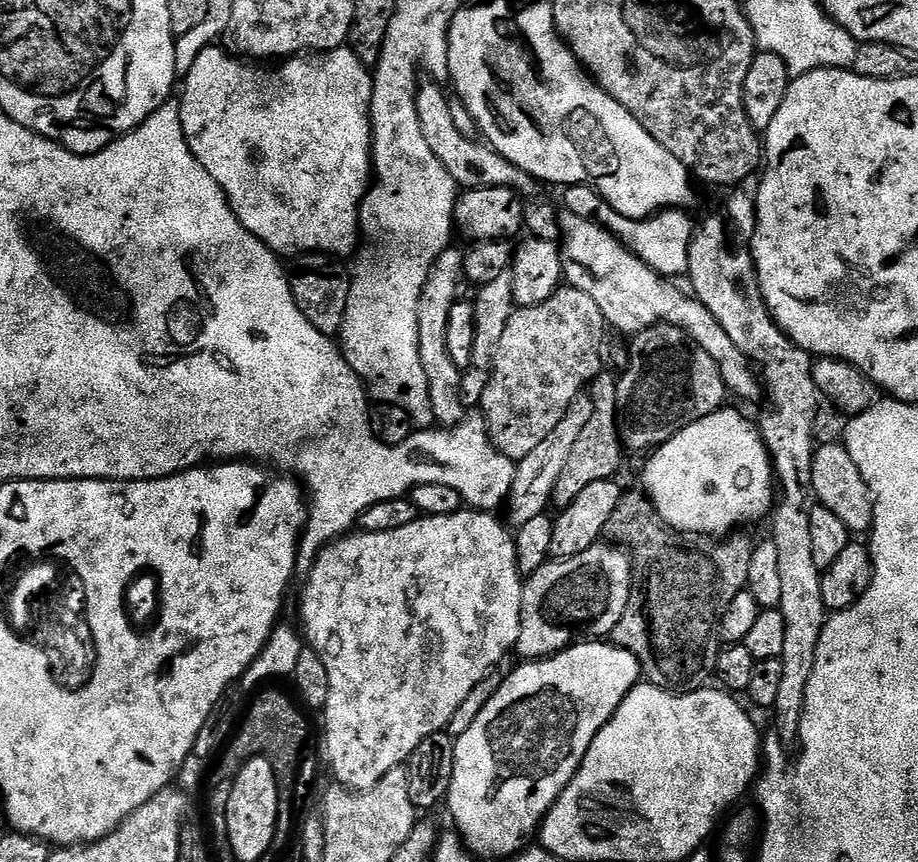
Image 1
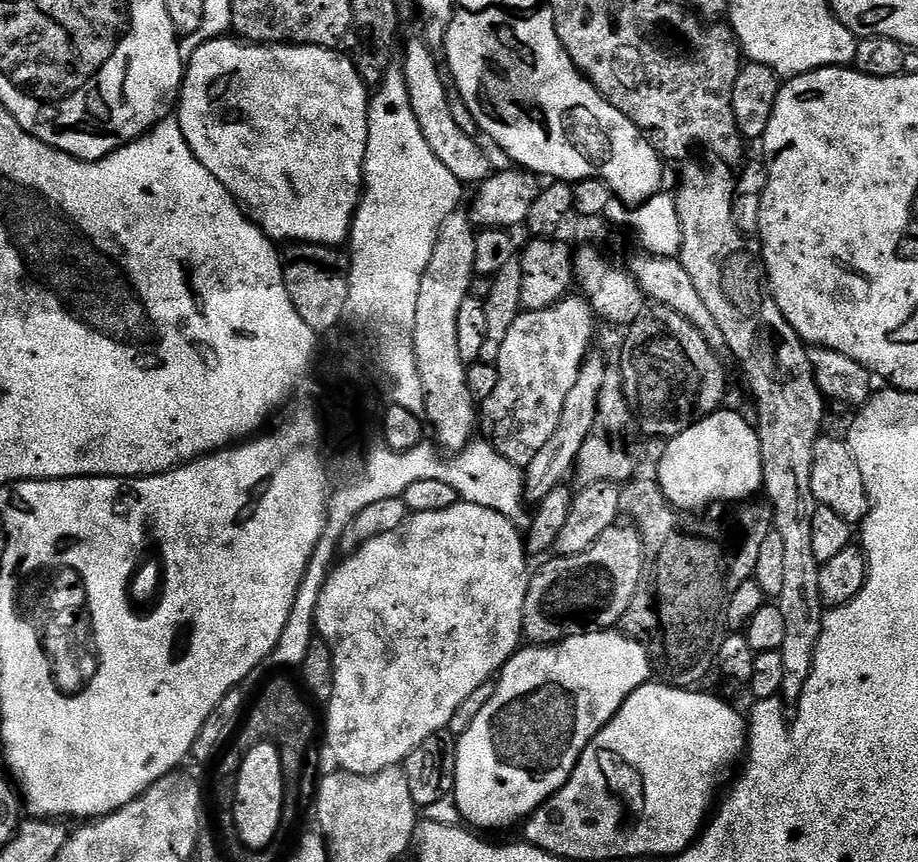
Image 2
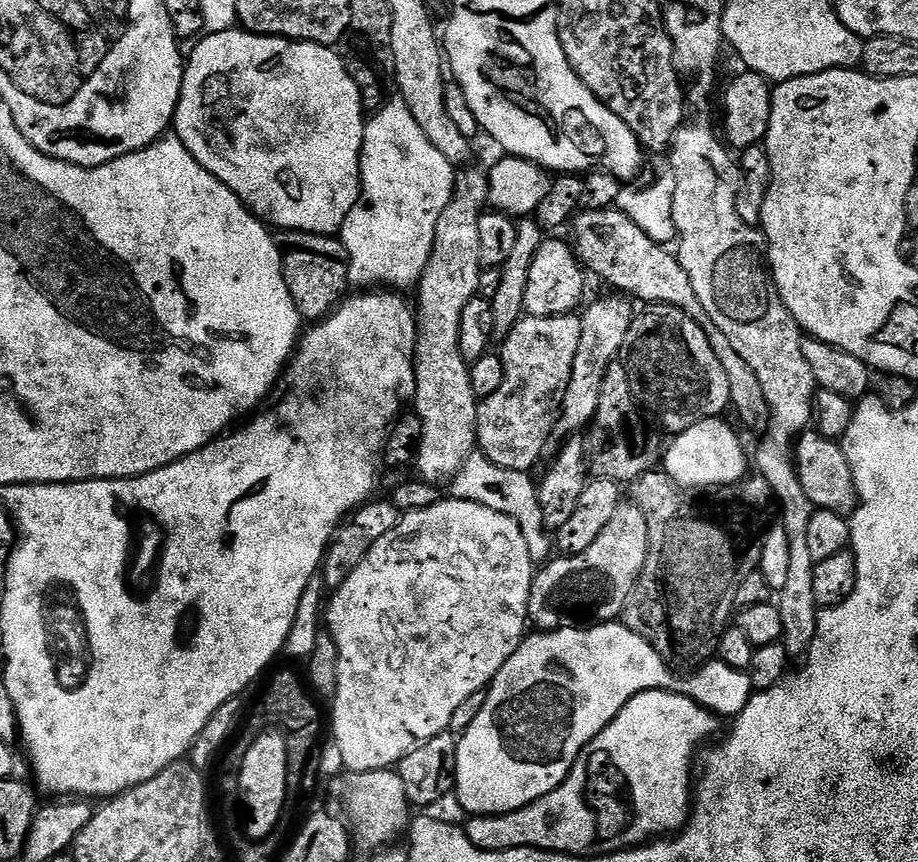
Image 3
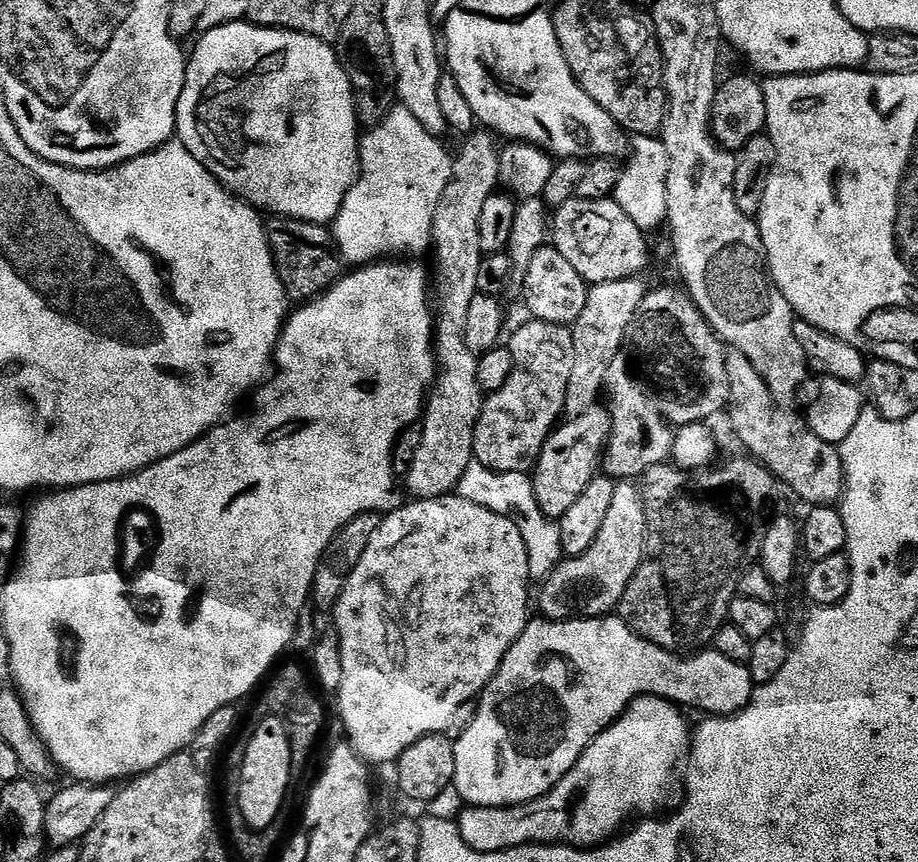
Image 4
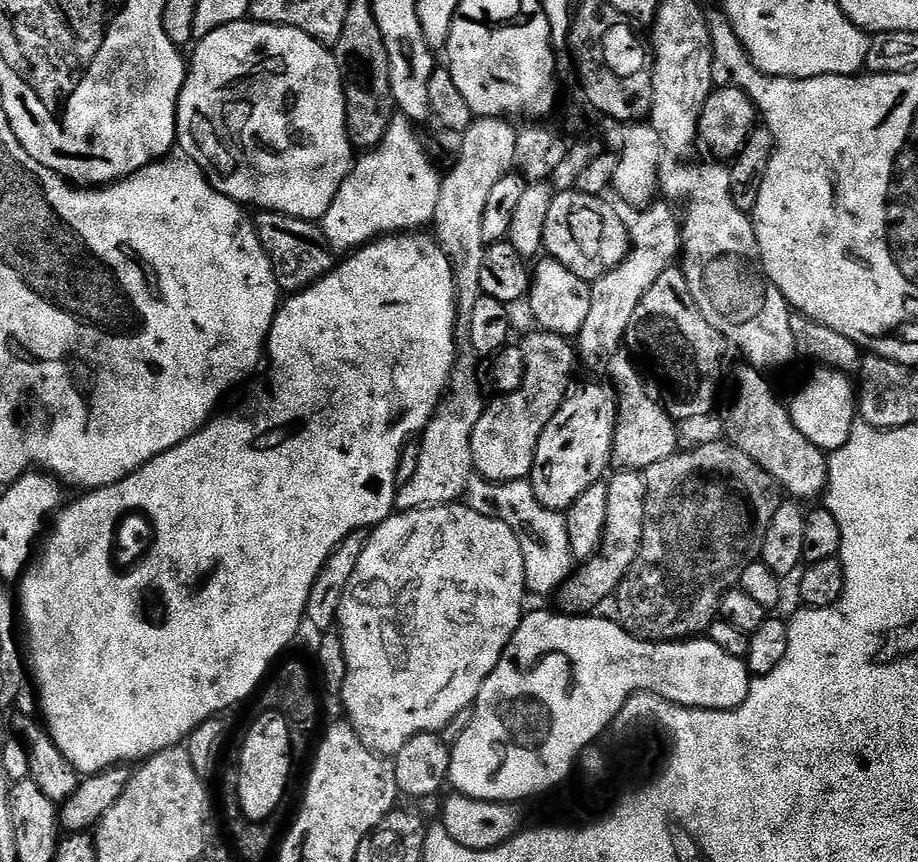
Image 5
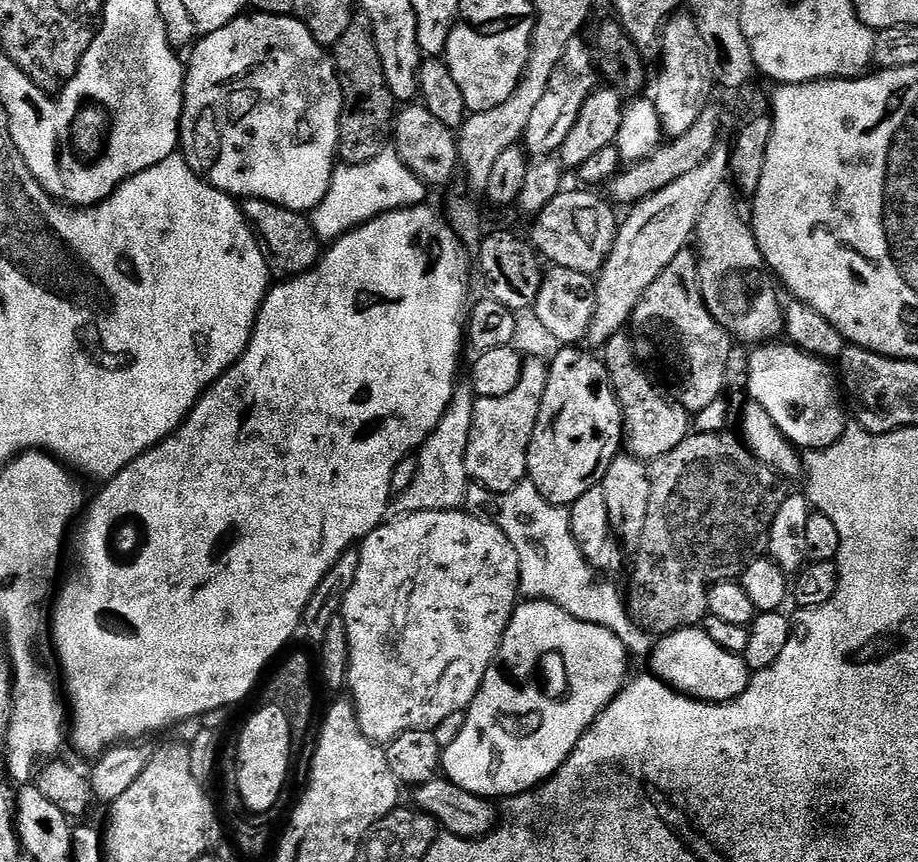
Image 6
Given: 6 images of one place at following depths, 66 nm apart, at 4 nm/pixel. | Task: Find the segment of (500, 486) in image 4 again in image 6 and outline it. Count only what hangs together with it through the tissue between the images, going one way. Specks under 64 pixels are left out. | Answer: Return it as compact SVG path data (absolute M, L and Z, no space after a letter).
M530 482L519 484L514 490L503 493L500 504L500 517L498 523L501 530L510 538L510 542L518 550L518 562L520 563L520 591L525 597L548 600L557 604L562 610L566 610L574 618L585 620L591 624L600 624L615 633L616 637L624 643L633 657L647 657L654 647L654 640L647 632L637 628L632 617L629 616L625 597L612 584L603 584L597 573L588 564L588 559L578 550L578 546L572 537L570 530L570 518L568 508L551 504L544 500L542 494Z

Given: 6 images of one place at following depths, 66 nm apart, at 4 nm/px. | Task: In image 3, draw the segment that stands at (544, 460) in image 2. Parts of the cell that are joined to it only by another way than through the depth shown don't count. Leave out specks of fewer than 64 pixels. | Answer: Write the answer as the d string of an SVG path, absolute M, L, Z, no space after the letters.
M612 295L616 296L604 296L601 300L594 301L588 309L587 307L583 309L582 342L578 344L578 354L574 356L574 370L570 374L570 386L566 386L566 398L560 407L560 420L552 431L553 441L575 437L596 419L598 398L602 394L602 382L613 367L612 359L615 356L617 359L621 355L626 330L630 330L634 315L634 308L627 304L629 301L623 295Z

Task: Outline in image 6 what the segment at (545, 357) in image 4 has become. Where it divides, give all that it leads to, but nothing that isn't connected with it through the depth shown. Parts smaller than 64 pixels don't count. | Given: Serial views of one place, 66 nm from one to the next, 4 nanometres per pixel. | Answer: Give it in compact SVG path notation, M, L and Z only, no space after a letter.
M525 359L522 378L502 398L481 396L476 402L472 433L466 452L468 475L484 488L503 494L525 483L528 451L540 422L540 407L546 394L549 365L543 359Z

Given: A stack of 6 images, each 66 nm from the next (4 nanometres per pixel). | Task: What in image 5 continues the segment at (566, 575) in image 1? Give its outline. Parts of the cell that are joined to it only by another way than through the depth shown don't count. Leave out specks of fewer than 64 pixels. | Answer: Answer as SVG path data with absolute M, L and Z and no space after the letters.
M620 470L617 473L613 480L607 481L606 526L600 551L583 561L558 589L559 611L569 616L595 613L603 600L611 601L628 568L634 566L634 558L638 558L644 533L644 503L648 497L648 485L639 471Z

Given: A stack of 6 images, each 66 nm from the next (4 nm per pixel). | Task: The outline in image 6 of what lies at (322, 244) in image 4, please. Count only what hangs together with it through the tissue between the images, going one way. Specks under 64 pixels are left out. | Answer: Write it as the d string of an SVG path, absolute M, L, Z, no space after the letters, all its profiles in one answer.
M245 199L242 204L244 216L252 225L258 246L266 258L269 273L277 281L283 282L293 276L301 276L320 261L322 244L311 223L301 213L292 212L289 208L279 208L265 200Z

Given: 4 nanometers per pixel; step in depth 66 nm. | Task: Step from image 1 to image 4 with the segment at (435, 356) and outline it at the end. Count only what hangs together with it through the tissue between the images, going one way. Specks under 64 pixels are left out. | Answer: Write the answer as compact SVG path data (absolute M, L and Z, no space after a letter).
M476 130L467 137L468 140L460 148L460 153L455 153L452 162L452 173L450 174L450 182L446 186L446 190L442 194L442 202L438 202L438 210L434 210L434 222L432 223L432 248L434 253L436 252L436 272L434 268L434 300L438 307L434 312L434 351L436 353L436 376L432 381L431 389L426 397L426 403L422 413L422 440L421 445L418 446L417 457L414 460L413 466L411 466L408 475L406 477L406 483L408 488L413 493L411 494L417 500L433 500L439 496L447 496L455 493L460 486L460 479L462 474L466 474L466 466L470 466L474 462L472 451L474 450L474 430L476 429L476 423L480 417L480 409L484 406L486 399L485 393L481 392L478 386L478 357L474 354L470 354L470 350L466 346L466 318L470 311L470 302L476 297L478 286L478 272L484 251L482 246L478 242L478 221L480 215L482 215L482 205L486 203L486 198L490 198L497 191L500 184L500 148L498 144L495 144L491 140L493 137L489 135L487 131Z

